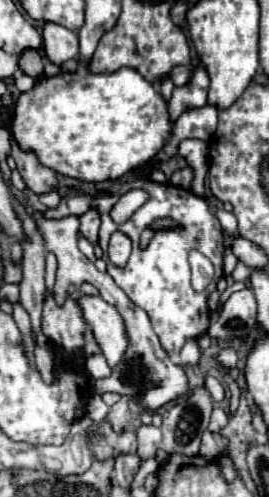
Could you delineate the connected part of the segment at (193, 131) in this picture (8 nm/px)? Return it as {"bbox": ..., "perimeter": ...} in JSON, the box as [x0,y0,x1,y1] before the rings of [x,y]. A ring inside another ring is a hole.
{"bbox":[157,105,219,159],"perimeter":[[[205,105],[199,109],[189,109],[185,111],[173,129],[173,137],[169,141],[169,145],[165,145],[163,153],[157,155],[157,159],[169,159],[171,155],[175,155],[177,151],[177,143],[183,139],[203,139],[209,141],[217,129],[217,113],[219,109],[213,105]]]}

